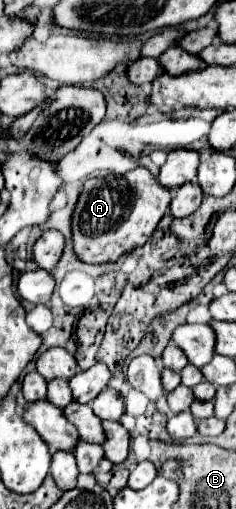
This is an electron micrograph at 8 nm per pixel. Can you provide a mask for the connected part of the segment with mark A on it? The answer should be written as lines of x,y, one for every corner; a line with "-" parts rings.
136,168
122,176
110,174
106,178
90,178
82,188
72,218
74,252
88,264
116,262
122,254
132,252
152,236
170,200
170,188
162,186
146,168

